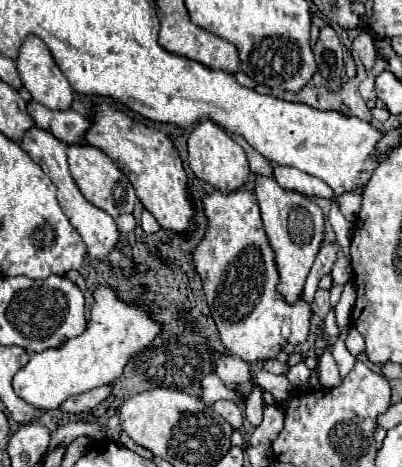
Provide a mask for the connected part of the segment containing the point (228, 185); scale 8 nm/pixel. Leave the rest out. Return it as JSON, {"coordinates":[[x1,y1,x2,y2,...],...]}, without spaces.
{"coordinates":[[205,119,201,121,193,133,187,139,187,151,189,151,189,167,195,173,195,177,211,183,215,189,229,193,245,185,249,179,249,165,245,159,245,151,231,139,227,133,213,121]]}

